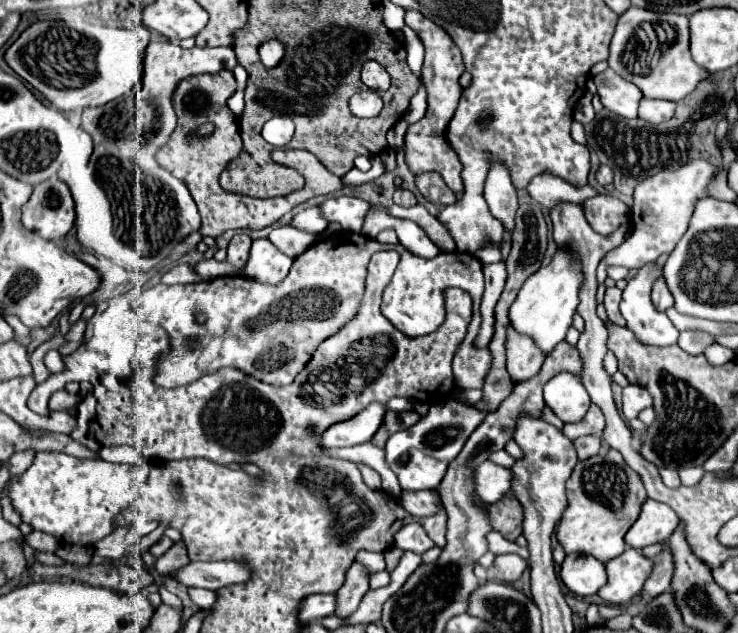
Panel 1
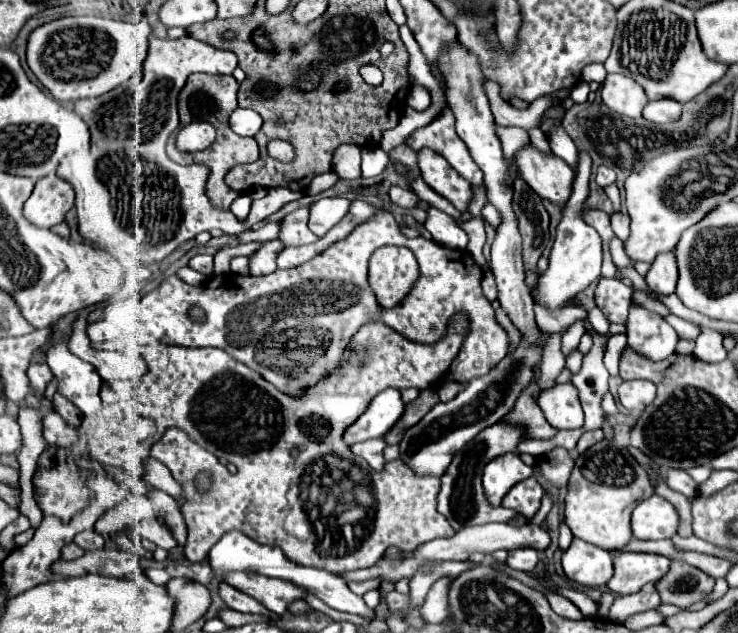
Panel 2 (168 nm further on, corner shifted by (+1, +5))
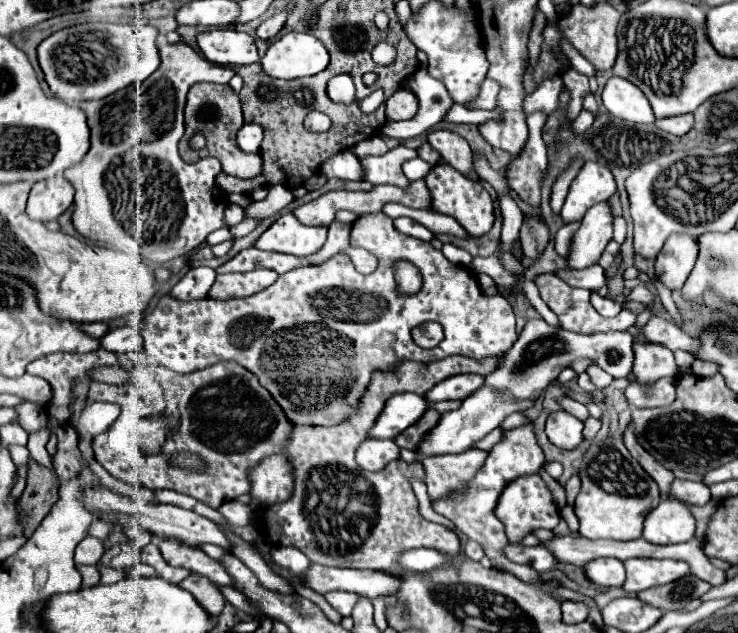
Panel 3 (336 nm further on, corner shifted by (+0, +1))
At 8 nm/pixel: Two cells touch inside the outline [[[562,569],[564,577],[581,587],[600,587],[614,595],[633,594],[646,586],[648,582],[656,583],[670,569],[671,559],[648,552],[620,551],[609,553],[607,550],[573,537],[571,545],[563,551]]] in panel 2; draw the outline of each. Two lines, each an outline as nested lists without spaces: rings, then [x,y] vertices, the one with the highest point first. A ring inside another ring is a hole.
[[[573,537],[571,545],[563,551],[564,577],[581,587],[605,588],[613,577],[613,553]]]
[[[620,551],[619,553],[613,554],[612,562],[614,574],[606,583],[605,590],[614,593],[616,596],[633,594],[641,590],[648,582],[656,583],[667,574],[667,571],[670,569],[671,559],[660,556],[660,554],[648,552]]]

